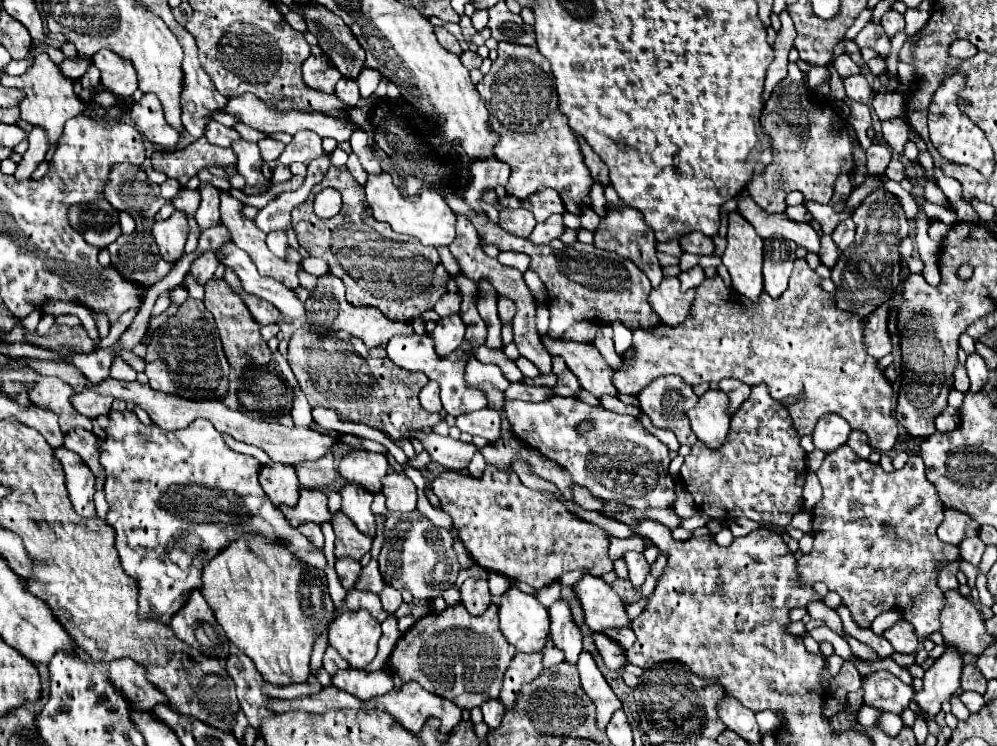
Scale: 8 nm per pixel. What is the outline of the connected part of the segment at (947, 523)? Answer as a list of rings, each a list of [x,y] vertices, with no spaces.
[[[944,509],[944,521],[938,527],[938,537],[944,543],[960,545],[966,537],[976,537],[980,525],[972,521],[970,517],[964,517],[964,513],[956,513],[956,509]]]

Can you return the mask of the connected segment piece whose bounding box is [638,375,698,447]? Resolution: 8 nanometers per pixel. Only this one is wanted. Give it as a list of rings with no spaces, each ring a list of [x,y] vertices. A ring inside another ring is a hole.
[[[658,377],[638,395],[640,409],[650,417],[654,427],[674,431],[680,443],[694,445],[696,435],[688,425],[688,409],[696,405],[698,397],[690,385],[684,385],[680,377]]]

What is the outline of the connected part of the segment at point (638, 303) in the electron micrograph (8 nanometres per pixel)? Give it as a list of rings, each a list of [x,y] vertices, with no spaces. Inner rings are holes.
[[[458,193],[446,195],[448,207],[466,219],[476,227],[478,239],[482,245],[494,245],[500,251],[520,251],[530,257],[530,269],[542,279],[542,283],[548,289],[548,309],[550,309],[550,327],[548,327],[548,337],[560,337],[572,323],[576,321],[596,321],[596,323],[606,323],[612,325],[614,321],[624,323],[630,331],[632,329],[646,329],[646,327],[656,327],[660,319],[656,313],[652,313],[652,307],[648,305],[648,289],[652,289],[648,277],[628,259],[618,257],[616,253],[610,251],[600,251],[596,247],[586,247],[582,249],[574,247],[568,251],[566,245],[562,245],[558,239],[548,243],[548,245],[536,245],[530,239],[522,239],[516,235],[510,235],[496,223],[492,223],[484,213],[476,213],[472,207],[464,203],[464,197]],[[540,257],[540,261],[538,261]],[[572,263],[576,263],[578,269],[586,271],[586,277],[576,277],[572,279],[570,269]]]

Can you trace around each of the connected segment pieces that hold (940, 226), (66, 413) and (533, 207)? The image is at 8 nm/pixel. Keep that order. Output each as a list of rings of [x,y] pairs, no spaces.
[[[934,221],[934,223],[930,223],[930,237],[932,237],[936,243],[942,243],[942,239],[946,237],[948,231],[950,231],[950,227],[944,225],[942,221]]]
[[[42,377],[32,391],[32,401],[36,405],[42,405],[50,411],[54,411],[60,417],[60,427],[64,429],[64,433],[68,433],[72,427],[84,427],[84,429],[92,429],[92,421],[88,421],[86,417],[80,417],[80,413],[76,413],[76,409],[72,409],[70,399],[74,397],[74,389],[64,383],[58,377]]]
[[[540,189],[540,193],[534,193],[526,199],[507,195],[499,199],[499,202],[507,208],[517,209],[522,207],[532,211],[532,215],[538,223],[544,223],[554,213],[564,213],[566,211],[564,203],[560,201],[560,195],[552,189]]]

